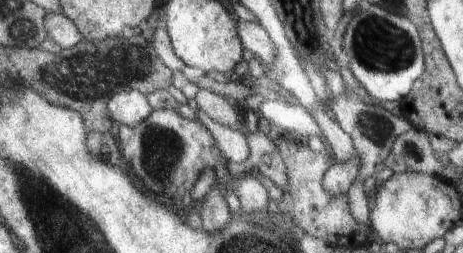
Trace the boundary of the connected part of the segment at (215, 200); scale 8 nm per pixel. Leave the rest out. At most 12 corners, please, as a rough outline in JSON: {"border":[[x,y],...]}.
{"border":[[215,184],[202,202],[202,228],[222,230],[232,217],[223,188]]}

